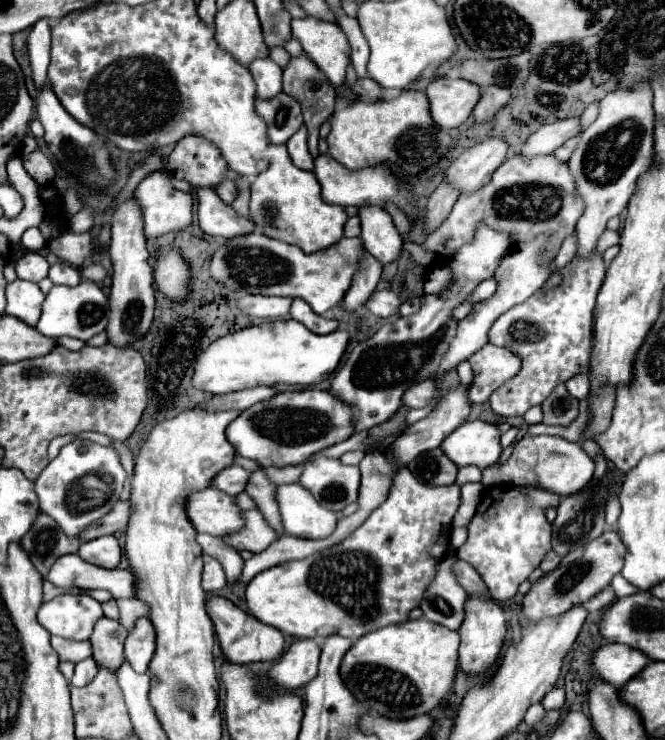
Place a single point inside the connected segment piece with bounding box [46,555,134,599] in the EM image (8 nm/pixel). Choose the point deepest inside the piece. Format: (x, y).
(69, 571)

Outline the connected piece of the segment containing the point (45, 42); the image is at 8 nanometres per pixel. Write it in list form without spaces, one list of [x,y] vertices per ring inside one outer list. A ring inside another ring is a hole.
[[[42,19],[38,21],[28,35],[28,57],[30,57],[30,69],[36,89],[44,89],[48,83],[46,69],[50,65],[50,21]]]

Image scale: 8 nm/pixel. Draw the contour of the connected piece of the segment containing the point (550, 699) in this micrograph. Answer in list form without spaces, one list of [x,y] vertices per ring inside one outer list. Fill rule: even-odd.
[[[554,687],[554,691],[550,691],[544,699],[542,699],[542,705],[546,711],[552,711],[552,709],[560,709],[564,703],[564,689],[560,687]]]

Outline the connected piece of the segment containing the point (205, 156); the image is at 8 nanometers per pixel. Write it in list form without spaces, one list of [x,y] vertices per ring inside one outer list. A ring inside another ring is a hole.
[[[188,135],[178,141],[168,155],[166,169],[176,177],[188,181],[192,187],[216,189],[218,181],[226,179],[228,165],[220,149],[206,141],[206,137]]]

